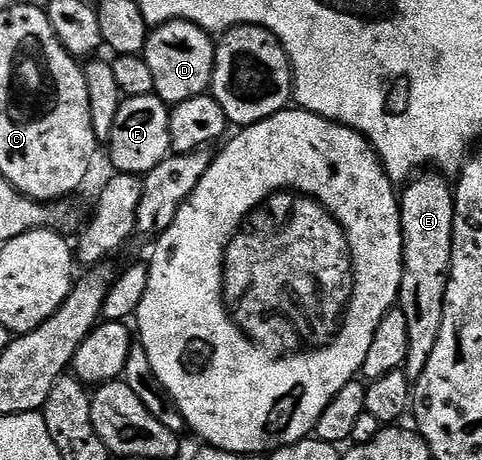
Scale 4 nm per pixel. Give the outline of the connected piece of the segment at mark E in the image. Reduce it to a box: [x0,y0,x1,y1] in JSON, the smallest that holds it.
[397,170,455,378]

